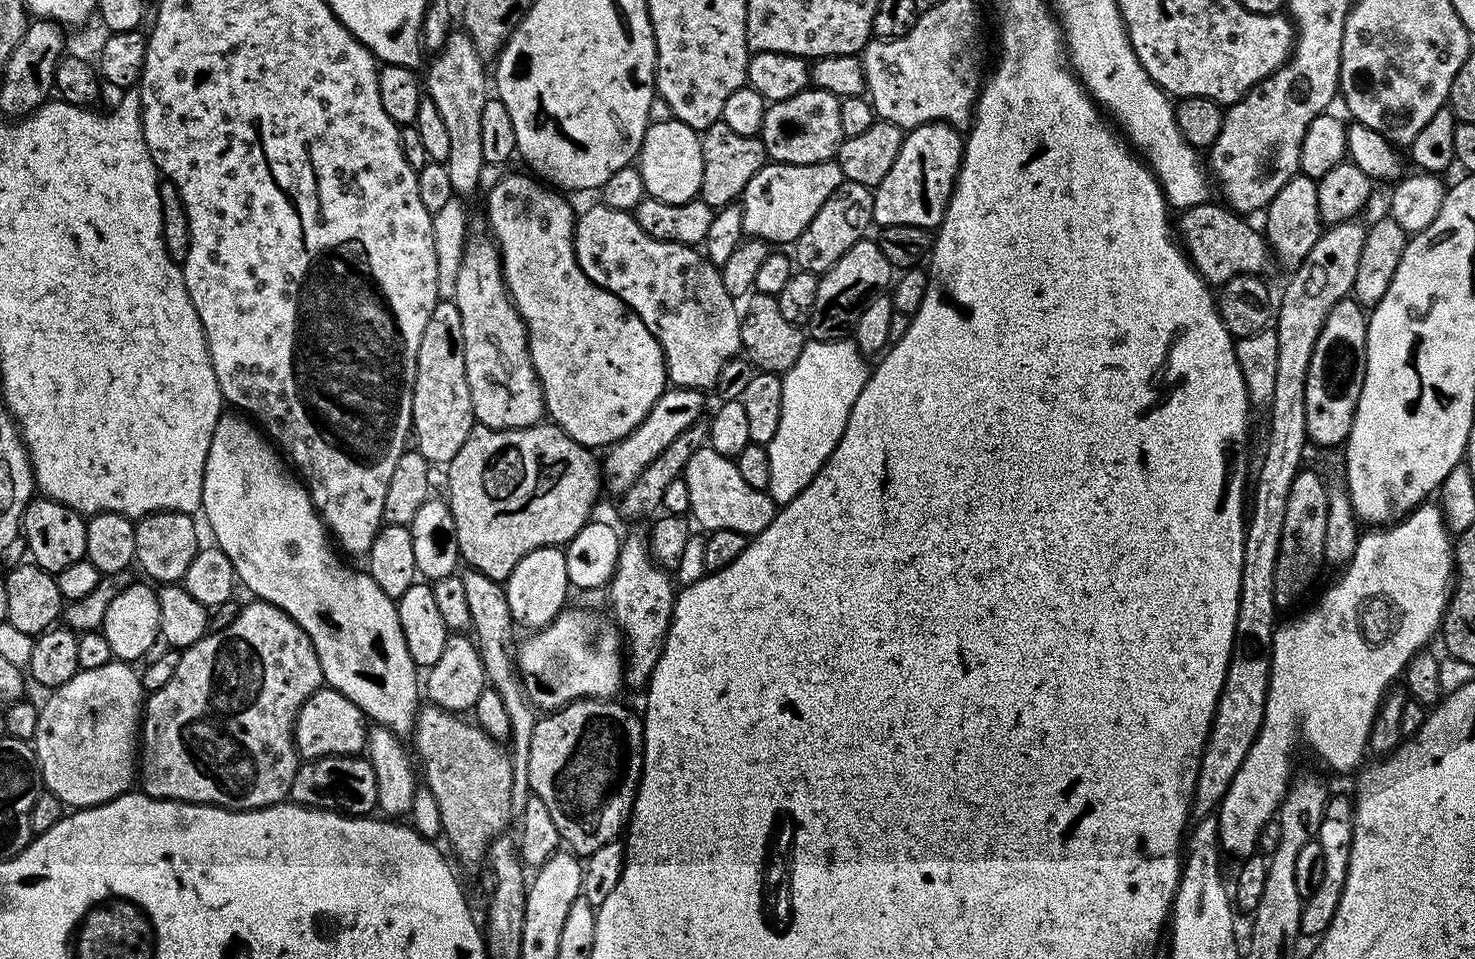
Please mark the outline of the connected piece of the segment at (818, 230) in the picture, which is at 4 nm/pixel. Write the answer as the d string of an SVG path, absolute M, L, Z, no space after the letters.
M843 180L838 190L834 190L834 194L826 198L826 202L822 202L818 214L810 218L810 226L806 226L806 230L802 230L802 234L798 234L794 241L795 267L802 272L817 274L828 272L830 266L834 266L834 262L838 262L838 258L842 258L842 254L846 254L846 250L854 246L854 242L863 240L869 235L868 227L873 227L874 224L873 214L873 189L861 186L858 182Z

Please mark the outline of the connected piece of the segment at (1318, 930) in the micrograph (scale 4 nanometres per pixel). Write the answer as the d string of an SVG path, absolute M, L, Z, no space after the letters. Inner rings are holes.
M1329 795L1326 810L1322 814L1322 826L1315 838L1322 846L1324 873L1322 874L1322 882L1318 882L1318 890L1314 890L1314 894L1304 900L1302 922L1300 923L1301 937L1319 938L1323 936L1324 931L1330 926L1330 922L1334 918L1334 910L1338 910L1338 902L1342 898L1342 890L1346 886L1346 870L1350 866L1350 846L1354 838L1352 823L1355 813L1354 800L1351 795Z

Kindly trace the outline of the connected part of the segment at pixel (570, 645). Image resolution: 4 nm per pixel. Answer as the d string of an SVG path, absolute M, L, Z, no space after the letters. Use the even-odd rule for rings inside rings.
M565 607L547 626L525 635L528 637L521 639L518 644L516 665L520 668L524 689L533 705L545 713L565 708L576 700L607 700L615 697L615 692L622 688L625 661L622 659L622 636L615 623L608 618L599 620L592 612L572 607Z

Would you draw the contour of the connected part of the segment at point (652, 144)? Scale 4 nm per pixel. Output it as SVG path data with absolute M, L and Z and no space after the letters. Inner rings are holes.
M675 118L666 122L649 124L644 135L644 145L640 148L638 167L642 174L644 191L649 196L658 198L662 202L681 204L697 199L702 186L702 146L700 145L701 133L695 128L686 126L686 122Z

